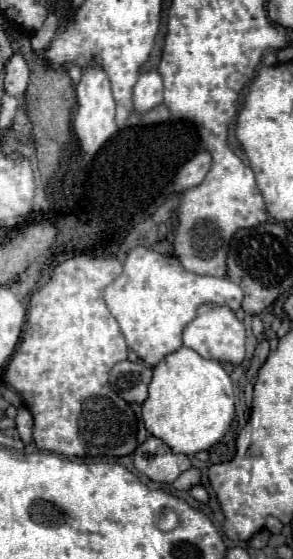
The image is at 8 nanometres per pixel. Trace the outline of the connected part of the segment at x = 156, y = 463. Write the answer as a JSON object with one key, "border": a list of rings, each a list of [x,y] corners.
{"border":[[[149,437],[145,445],[139,445],[133,453],[135,469],[147,475],[155,483],[173,483],[185,469],[191,467],[187,455],[173,453],[165,441]]]}

